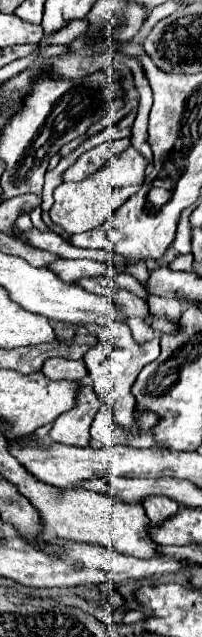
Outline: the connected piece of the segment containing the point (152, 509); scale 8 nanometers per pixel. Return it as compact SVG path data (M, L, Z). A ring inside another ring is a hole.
M154 496L154 498L146 498L146 514L152 520L152 524L162 524L166 518L172 518L178 512L178 504L170 498L162 498L162 496Z

